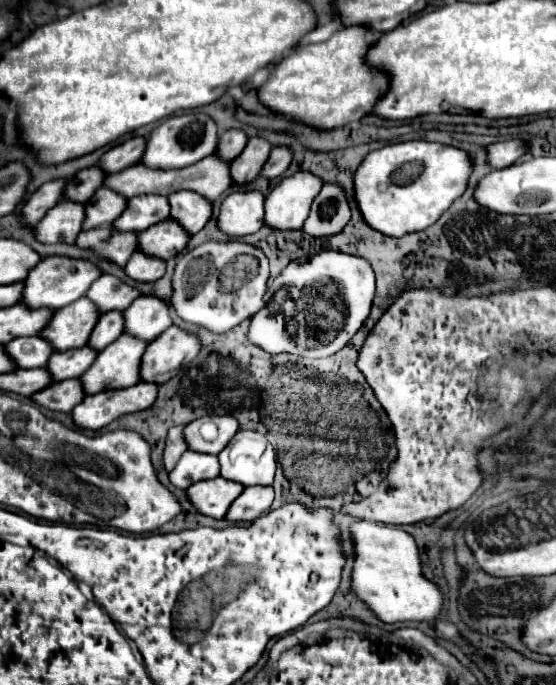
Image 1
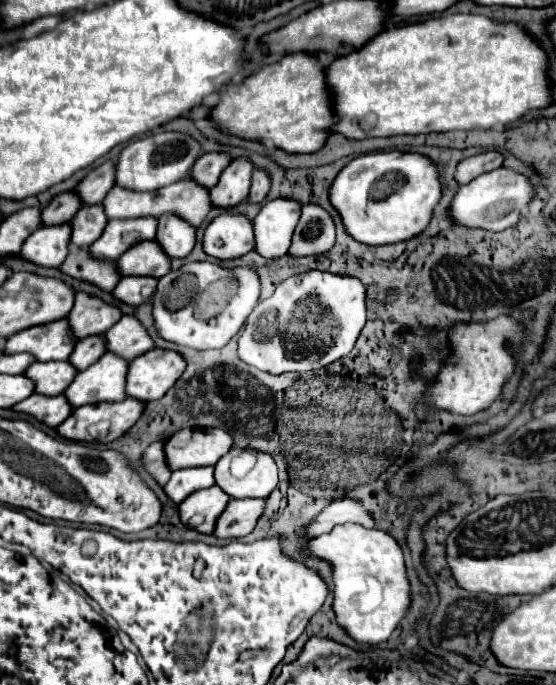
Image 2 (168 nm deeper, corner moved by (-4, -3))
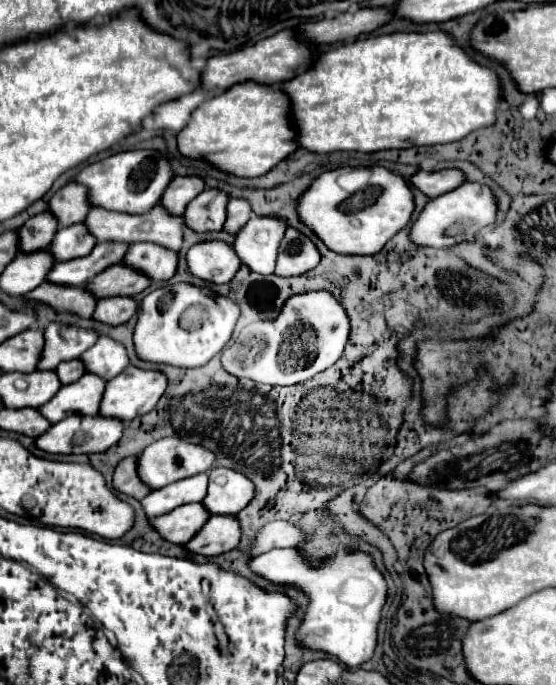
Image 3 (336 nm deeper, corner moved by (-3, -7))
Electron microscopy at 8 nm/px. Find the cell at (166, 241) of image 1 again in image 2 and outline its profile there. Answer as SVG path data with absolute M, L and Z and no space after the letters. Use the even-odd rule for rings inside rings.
M142 240L136 248L128 248L118 258L118 270L122 276L154 276L160 278L170 272L172 258L156 244L156 240Z

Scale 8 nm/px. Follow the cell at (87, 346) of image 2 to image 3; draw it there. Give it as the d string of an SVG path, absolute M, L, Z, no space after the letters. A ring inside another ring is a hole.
M69 360L65 364L59 364L55 372L57 372L57 378L61 384L71 384L71 382L79 380L79 376L85 374L81 360Z

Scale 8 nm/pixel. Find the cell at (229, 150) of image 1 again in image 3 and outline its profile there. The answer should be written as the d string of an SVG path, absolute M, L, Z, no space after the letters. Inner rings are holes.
M175 176L171 184L167 186L167 192L163 192L159 204L171 214L171 216L183 216L183 210L187 202L191 202L199 192L203 192L203 180L195 176Z

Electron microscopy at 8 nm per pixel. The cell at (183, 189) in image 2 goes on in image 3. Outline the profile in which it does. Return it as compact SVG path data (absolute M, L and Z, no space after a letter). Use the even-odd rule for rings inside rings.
M157 204L155 208L151 208L151 212L147 212L143 216L129 216L129 214L119 214L119 212L107 212L103 208L91 208L87 212L83 224L87 224L87 230L95 236L97 242L123 242L123 244L153 242L153 244L159 244L161 248L175 250L175 252L181 248L181 242L183 242L181 228L185 226L183 218L167 216L167 212L163 212L161 204Z

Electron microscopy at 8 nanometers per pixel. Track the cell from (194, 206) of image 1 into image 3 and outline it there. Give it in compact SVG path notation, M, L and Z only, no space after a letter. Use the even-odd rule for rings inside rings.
M133 244L129 252L125 252L121 264L129 268L137 268L151 282L167 282L173 278L177 268L177 252L169 252L157 244Z

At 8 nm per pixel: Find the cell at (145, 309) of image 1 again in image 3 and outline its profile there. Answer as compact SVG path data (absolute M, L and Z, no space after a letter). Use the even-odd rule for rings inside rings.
M101 336L87 352L83 352L83 356L79 356L79 360L85 366L85 372L91 372L103 380L115 378L129 366L127 350L123 344L107 336Z

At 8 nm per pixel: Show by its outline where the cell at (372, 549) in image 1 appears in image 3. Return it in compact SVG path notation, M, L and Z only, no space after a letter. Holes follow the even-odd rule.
M277 548L249 560L253 574L277 584L293 586L309 598L303 622L295 632L297 644L339 658L355 668L371 658L377 644L379 614L385 604L387 586L381 572L373 566L371 556L363 552L341 552L321 568L311 568L295 548Z

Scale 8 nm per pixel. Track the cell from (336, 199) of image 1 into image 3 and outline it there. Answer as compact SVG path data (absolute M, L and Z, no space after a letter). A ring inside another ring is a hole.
M287 228L285 236L279 244L279 256L275 274L277 276L301 276L303 272L309 272L319 264L321 256L315 248L315 244L299 234L295 228Z

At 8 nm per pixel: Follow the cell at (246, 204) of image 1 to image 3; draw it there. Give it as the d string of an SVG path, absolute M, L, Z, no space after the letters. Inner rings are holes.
M217 240L195 244L189 248L185 260L189 274L211 284L227 284L241 266L233 246Z

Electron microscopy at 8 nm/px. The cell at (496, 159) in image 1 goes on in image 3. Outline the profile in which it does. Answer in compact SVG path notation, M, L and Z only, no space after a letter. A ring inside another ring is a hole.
M417 170L417 174L413 174L409 178L409 184L413 188L417 188L419 192L423 192L427 198L437 198L439 194L451 192L453 188L461 186L463 174L459 170L439 170L439 172L425 172L425 170Z

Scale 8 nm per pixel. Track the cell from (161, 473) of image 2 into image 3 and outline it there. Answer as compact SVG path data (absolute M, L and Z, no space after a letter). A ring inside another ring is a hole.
M135 456L121 460L119 466L115 468L115 474L113 474L113 488L117 492L123 492L129 498L143 500L151 490L139 480L135 470L137 470L137 458Z

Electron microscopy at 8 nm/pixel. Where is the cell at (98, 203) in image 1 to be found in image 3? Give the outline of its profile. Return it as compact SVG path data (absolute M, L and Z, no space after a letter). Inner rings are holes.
M75 224L71 228L59 228L55 234L55 240L49 244L47 250L55 256L57 262L83 258L87 256L95 246L95 238L87 232L83 224Z

